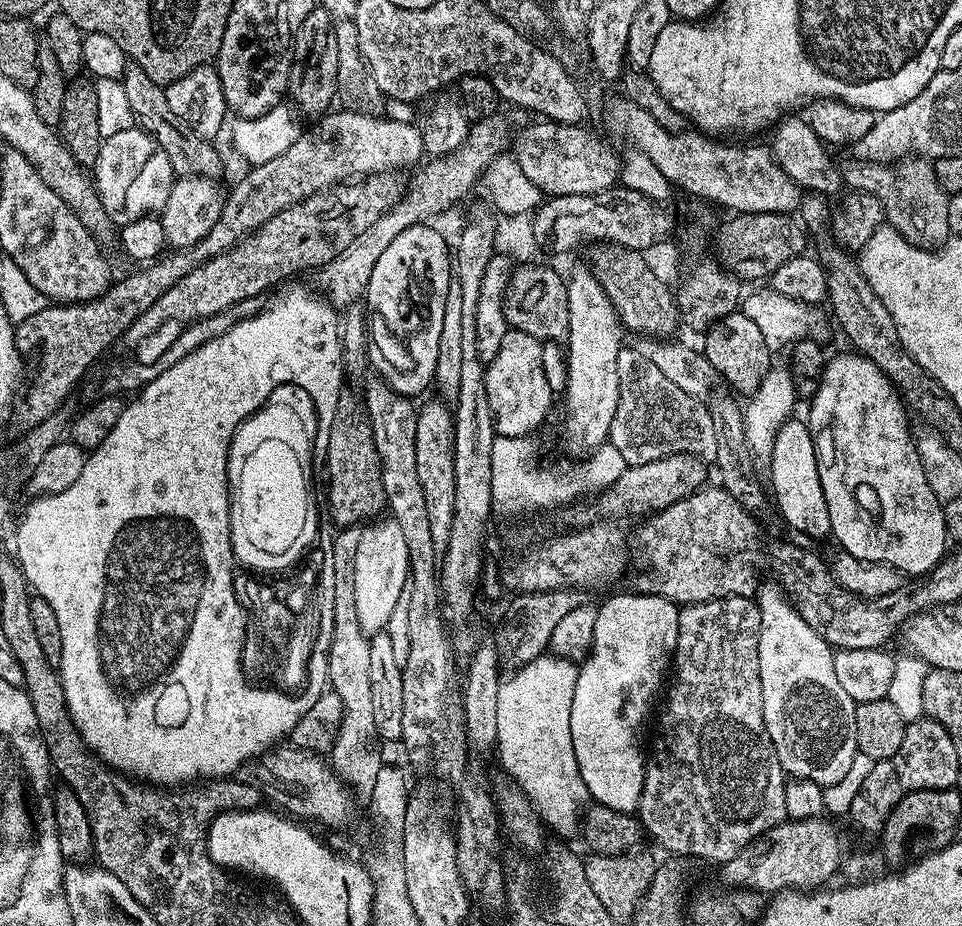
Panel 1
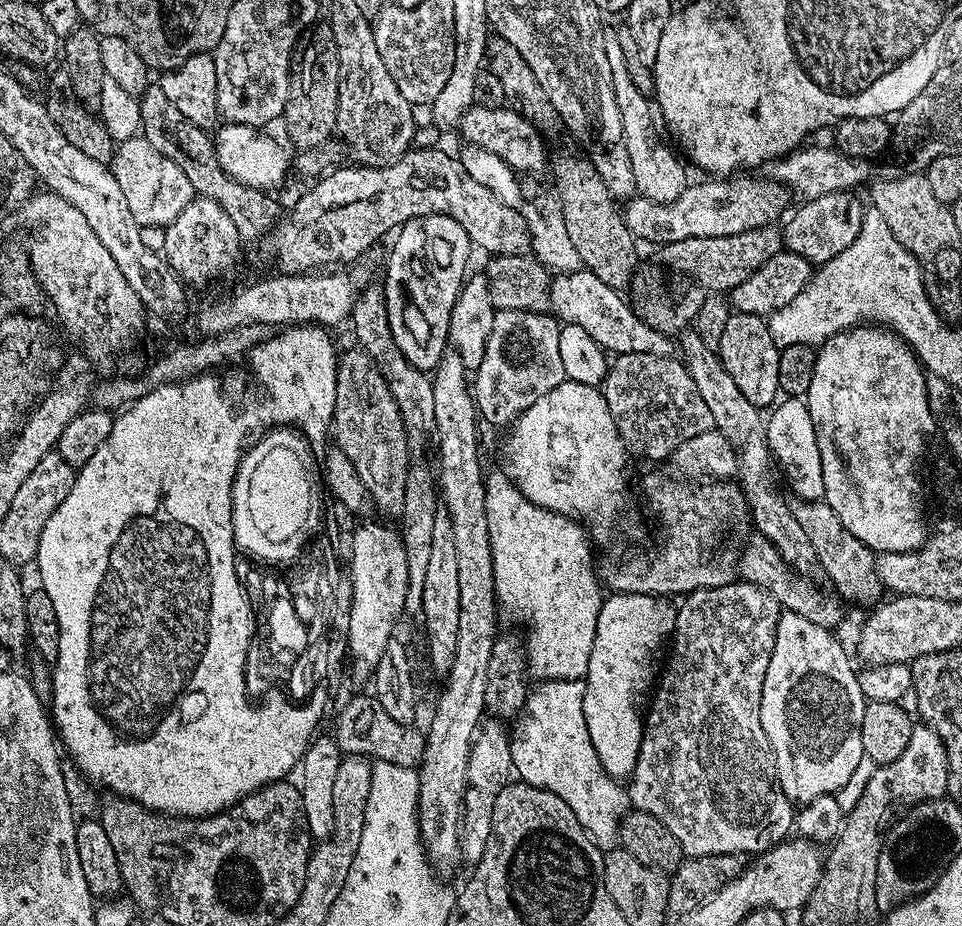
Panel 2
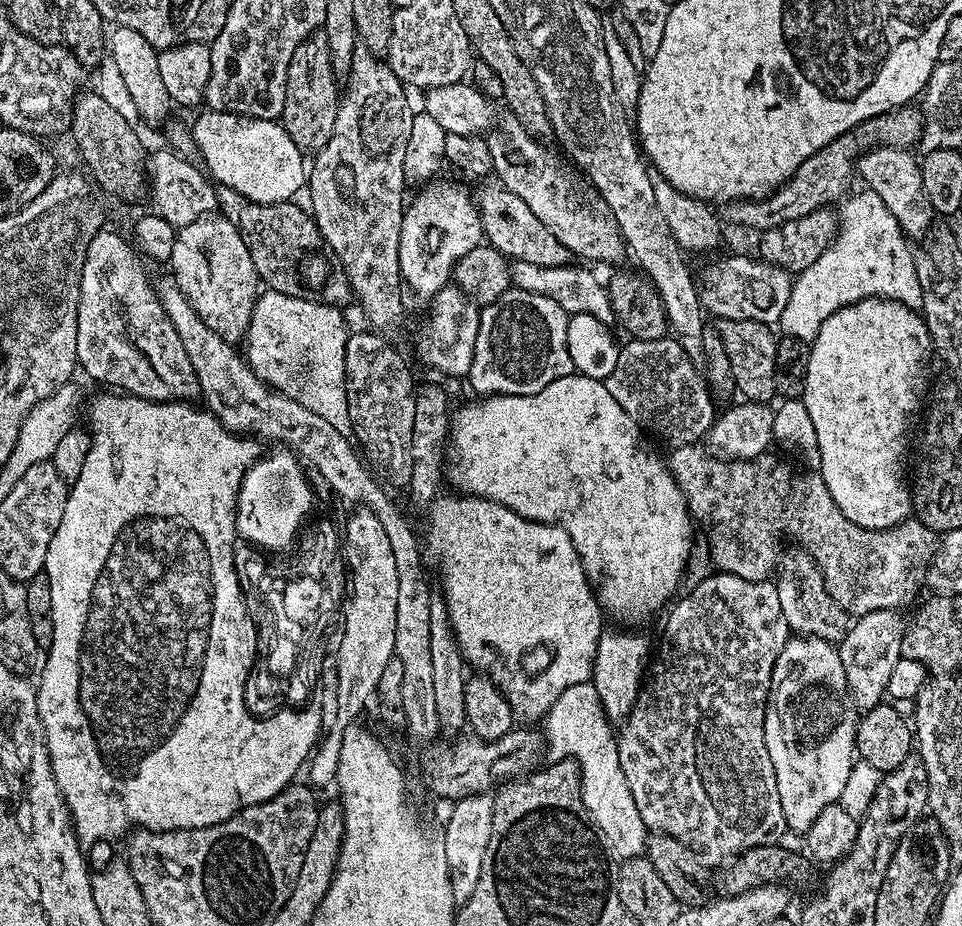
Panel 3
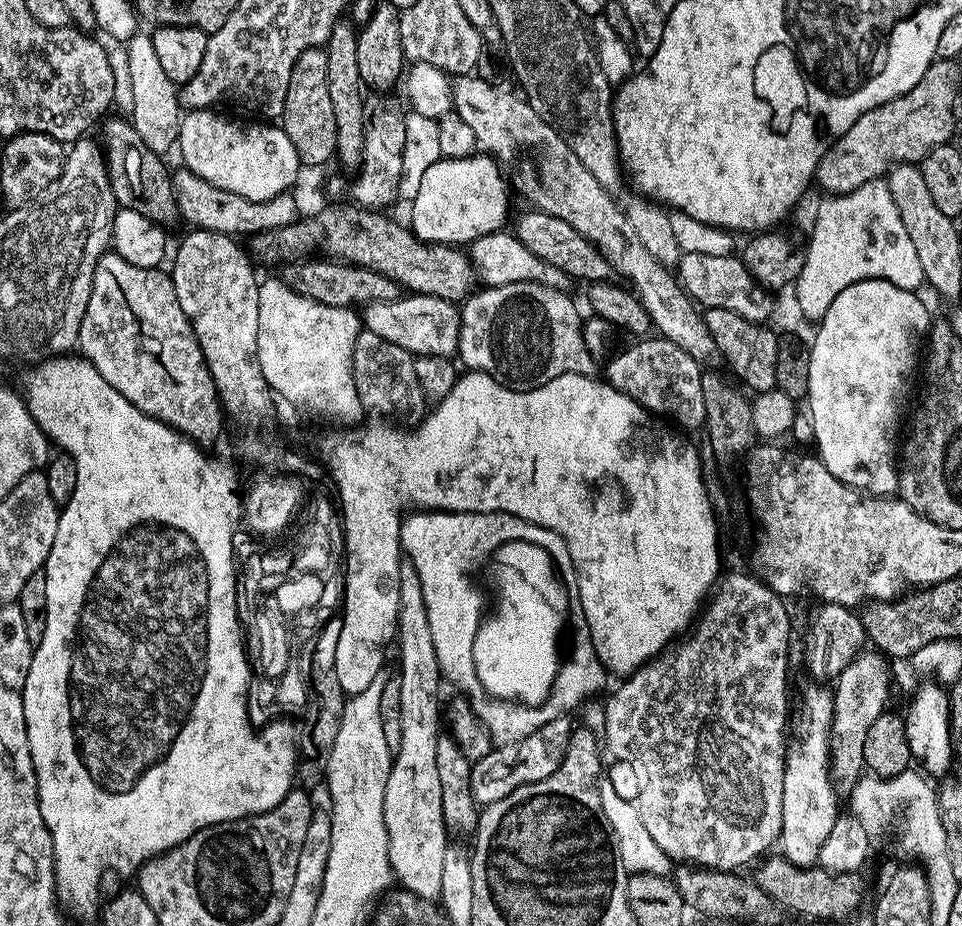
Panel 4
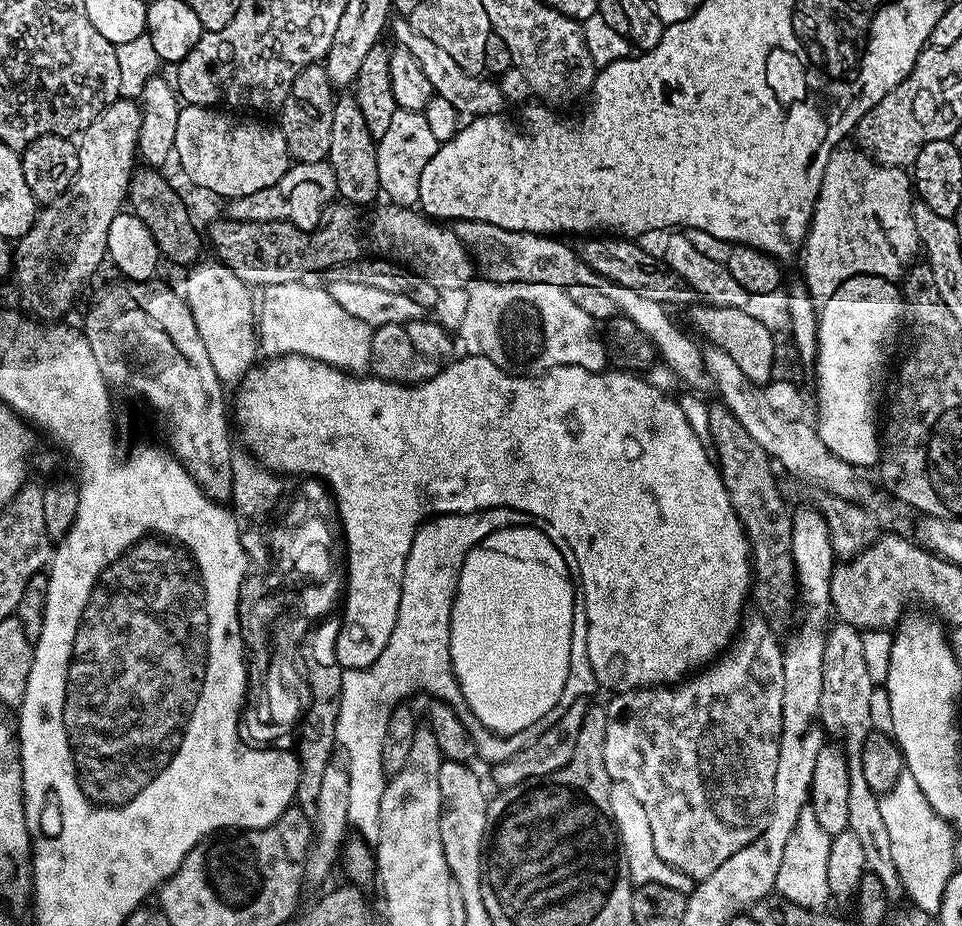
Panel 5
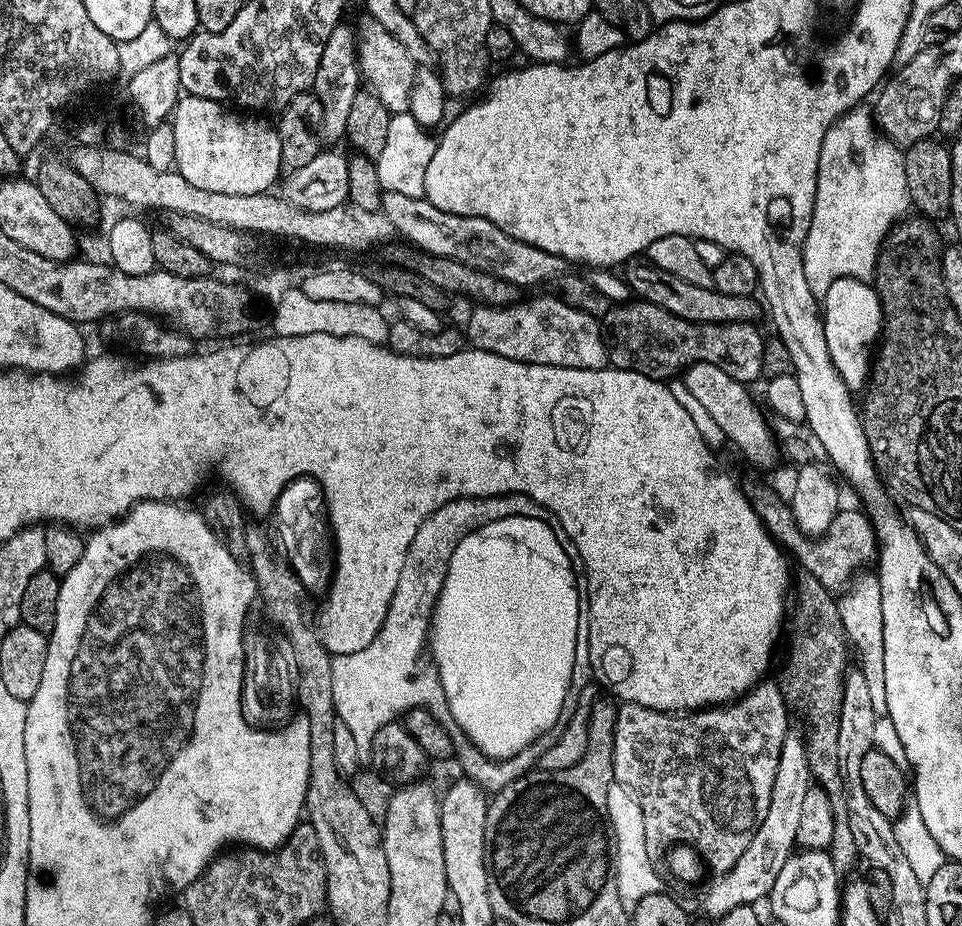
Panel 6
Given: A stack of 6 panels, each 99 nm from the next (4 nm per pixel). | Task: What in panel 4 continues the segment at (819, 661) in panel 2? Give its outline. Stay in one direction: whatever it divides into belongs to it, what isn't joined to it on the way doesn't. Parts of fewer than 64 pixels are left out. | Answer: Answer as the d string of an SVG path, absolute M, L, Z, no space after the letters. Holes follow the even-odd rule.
M816 684L805 690L800 700L800 733L793 744L791 741L784 757L782 830L778 848L784 859L799 868L813 867L819 861L822 842L826 842L830 826L834 826L838 815L838 792L829 774L828 739L832 722L832 697L829 689L827 692Z

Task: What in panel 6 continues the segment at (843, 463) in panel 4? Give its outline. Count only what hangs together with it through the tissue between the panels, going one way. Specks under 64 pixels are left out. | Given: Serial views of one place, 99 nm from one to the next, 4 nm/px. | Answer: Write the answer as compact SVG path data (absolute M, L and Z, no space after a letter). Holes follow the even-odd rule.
M849 276L838 278L838 282L830 282L830 290L826 290L826 294L822 297L822 315L826 330L826 346L824 348L830 350L830 358L838 370L842 382L846 382L849 392L859 393L867 385L874 359L874 349L881 339L884 327L884 311L875 287L869 281Z

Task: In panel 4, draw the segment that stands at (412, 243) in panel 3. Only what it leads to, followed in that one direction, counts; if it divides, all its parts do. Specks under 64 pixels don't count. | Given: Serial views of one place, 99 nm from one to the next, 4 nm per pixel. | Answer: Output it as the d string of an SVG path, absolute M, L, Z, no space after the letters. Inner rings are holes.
M491 155L438 159L425 170L417 197L410 201L410 231L426 244L466 246L479 236L501 231L505 227L508 192L510 185Z

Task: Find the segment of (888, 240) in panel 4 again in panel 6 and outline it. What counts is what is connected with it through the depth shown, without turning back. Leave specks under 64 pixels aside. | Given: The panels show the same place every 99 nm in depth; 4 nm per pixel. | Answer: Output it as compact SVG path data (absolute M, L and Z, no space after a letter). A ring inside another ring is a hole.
M864 106L851 108L832 123L830 130L826 130L826 138L822 138L814 214L804 243L806 282L810 282L810 290L817 298L824 297L826 290L830 290L830 282L838 282L838 278L849 276L871 281L876 274L880 247L892 225L905 219L910 208L904 152L881 133L873 113L866 109Z

